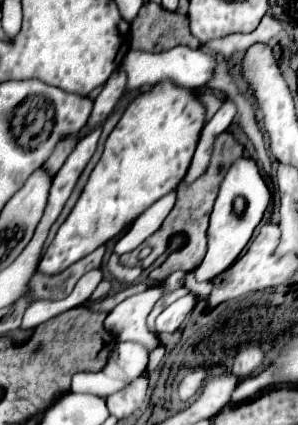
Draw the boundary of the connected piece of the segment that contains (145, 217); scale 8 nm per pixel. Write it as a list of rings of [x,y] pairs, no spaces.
[[[175,193],[165,195],[163,199],[159,199],[157,203],[153,203],[153,207],[149,207],[149,209],[129,227],[129,231],[116,242],[114,253],[119,256],[128,253],[139,247],[149,235],[153,235],[153,233],[161,227],[161,223],[165,221],[165,217],[169,215],[169,211],[171,211],[171,207],[173,207],[173,199],[175,199]]]

